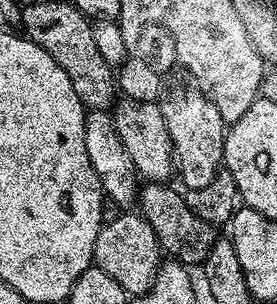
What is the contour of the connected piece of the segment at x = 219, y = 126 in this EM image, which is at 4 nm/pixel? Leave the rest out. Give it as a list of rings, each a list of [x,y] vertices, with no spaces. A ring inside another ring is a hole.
[[[191,91],[160,99],[159,105],[163,120],[167,120],[167,132],[171,132],[175,170],[179,178],[181,174],[180,185],[185,190],[204,188],[210,180],[215,180],[225,160],[227,124],[223,116],[219,116],[219,108],[215,108],[209,98],[200,98]]]

